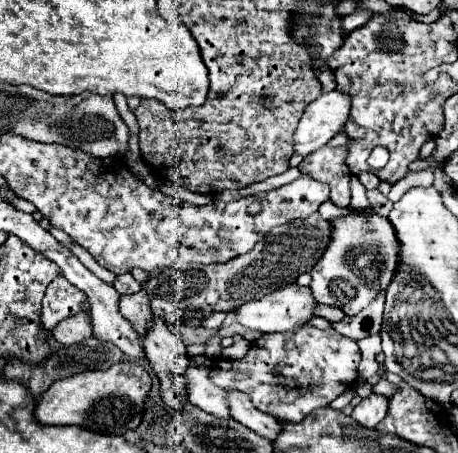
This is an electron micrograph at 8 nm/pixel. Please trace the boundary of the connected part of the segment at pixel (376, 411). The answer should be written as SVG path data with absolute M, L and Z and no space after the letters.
M372 393L370 397L362 399L360 405L354 407L354 421L358 421L360 425L364 427L376 427L388 413L388 397L386 395L378 395L378 393Z

